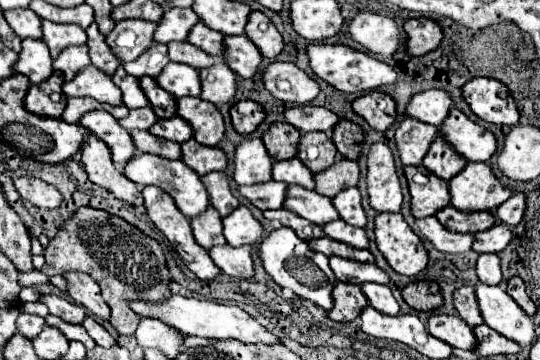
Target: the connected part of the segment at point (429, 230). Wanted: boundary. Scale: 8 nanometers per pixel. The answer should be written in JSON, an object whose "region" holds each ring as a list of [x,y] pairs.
{"region":[[[436,217],[416,219],[416,225],[422,231],[422,235],[434,245],[434,249],[442,253],[460,255],[460,253],[466,253],[472,245],[470,233],[450,233],[448,229],[442,229],[442,225],[438,225]]]}

